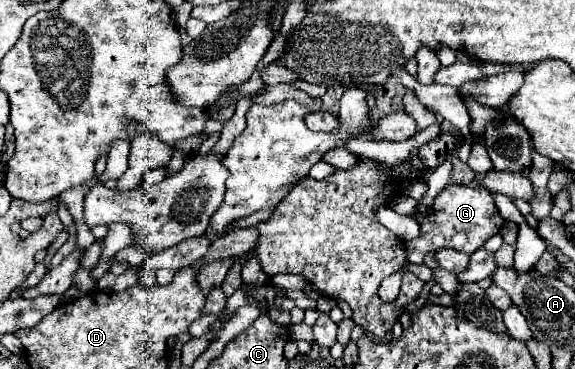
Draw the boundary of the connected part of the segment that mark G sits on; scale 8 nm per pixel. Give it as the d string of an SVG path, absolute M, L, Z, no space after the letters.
M459 184L445 186L435 196L435 202L427 214L413 212L411 218L415 218L415 222L421 226L419 236L405 244L407 258L411 264L423 264L429 252L437 252L441 248L453 248L465 254L473 254L477 248L483 246L485 240L495 236L503 224L503 218L495 208L495 202L489 190L483 190L479 186L459 186Z

